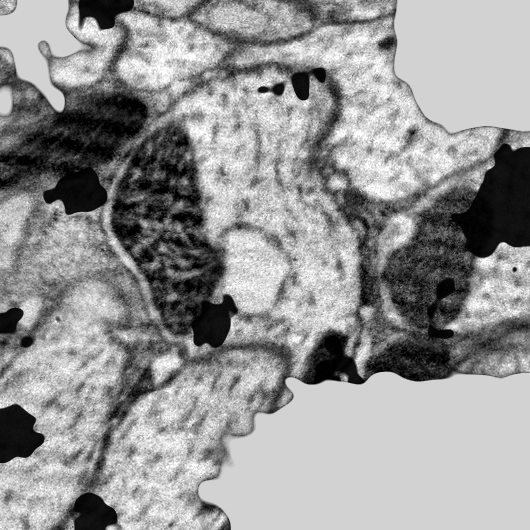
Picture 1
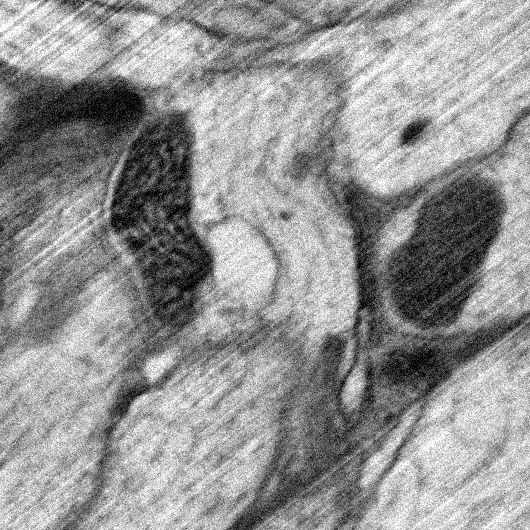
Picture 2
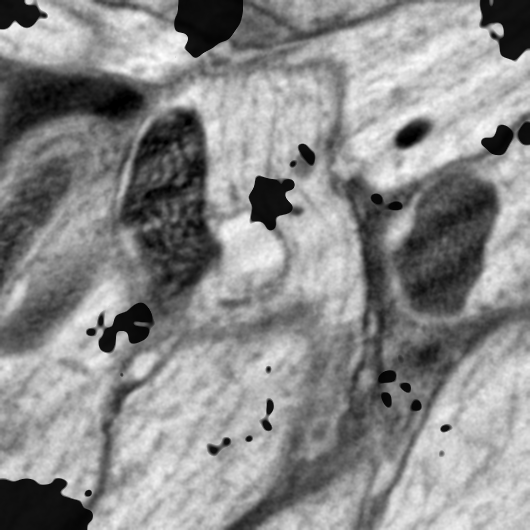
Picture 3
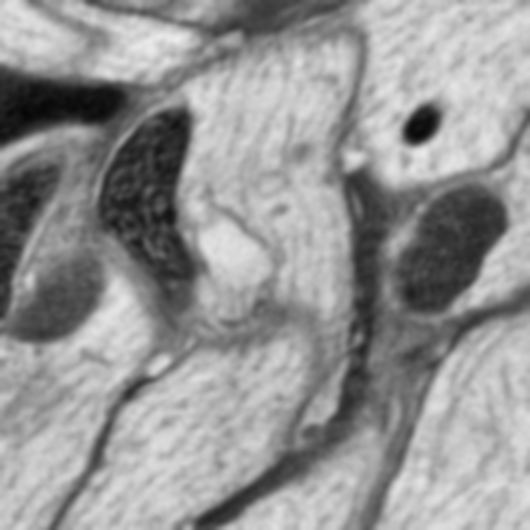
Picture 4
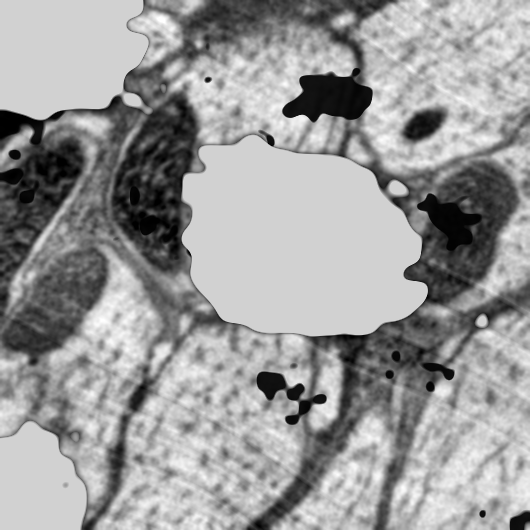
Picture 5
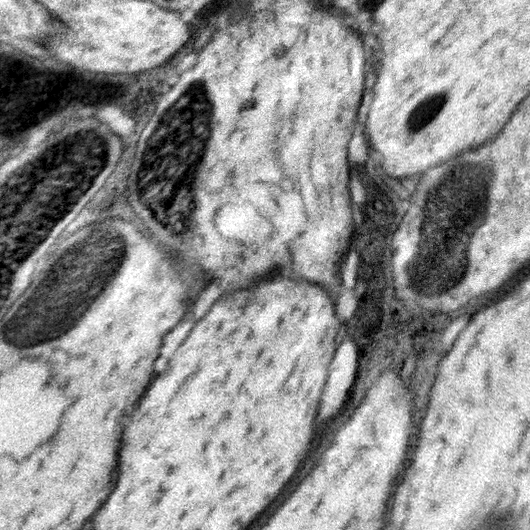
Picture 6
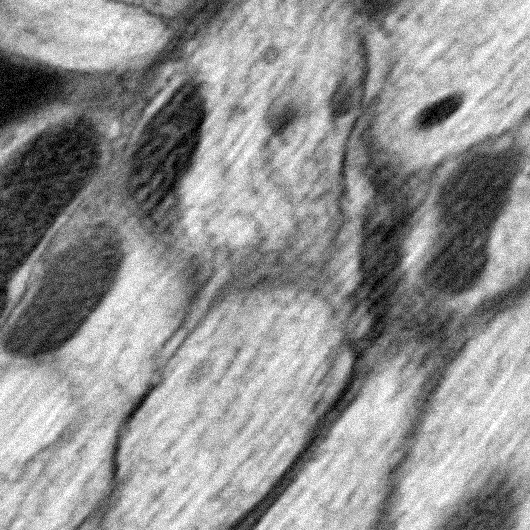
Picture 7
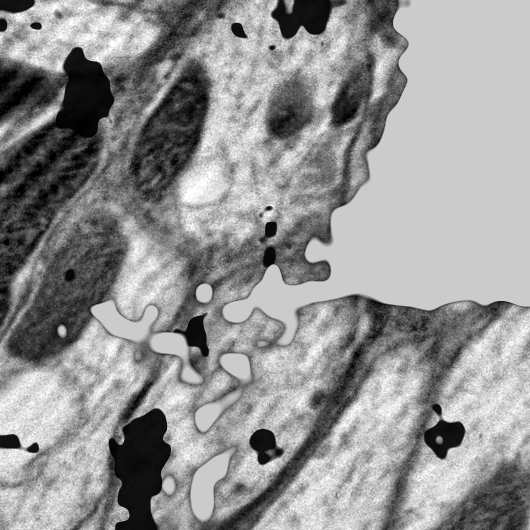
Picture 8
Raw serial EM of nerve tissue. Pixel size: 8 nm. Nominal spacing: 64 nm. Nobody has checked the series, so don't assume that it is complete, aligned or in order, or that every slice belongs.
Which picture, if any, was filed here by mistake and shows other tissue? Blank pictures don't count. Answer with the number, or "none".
none

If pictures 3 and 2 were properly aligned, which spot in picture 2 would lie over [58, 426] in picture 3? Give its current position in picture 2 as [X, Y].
[63, 426]

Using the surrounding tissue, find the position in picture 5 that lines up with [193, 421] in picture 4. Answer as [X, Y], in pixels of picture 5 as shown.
[207, 430]

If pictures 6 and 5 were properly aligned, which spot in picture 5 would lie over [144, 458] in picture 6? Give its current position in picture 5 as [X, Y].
[146, 458]

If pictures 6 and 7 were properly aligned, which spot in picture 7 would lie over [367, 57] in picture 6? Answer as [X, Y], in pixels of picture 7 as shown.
[364, 62]

